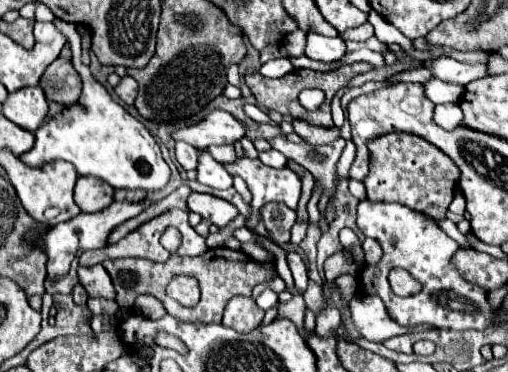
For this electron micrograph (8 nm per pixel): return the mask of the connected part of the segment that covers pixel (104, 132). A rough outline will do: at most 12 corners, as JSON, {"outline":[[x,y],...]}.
{"outline":[[82,64],[83,93],[35,131],[19,159],[69,161],[113,189],[161,191],[171,179],[157,141]]}

